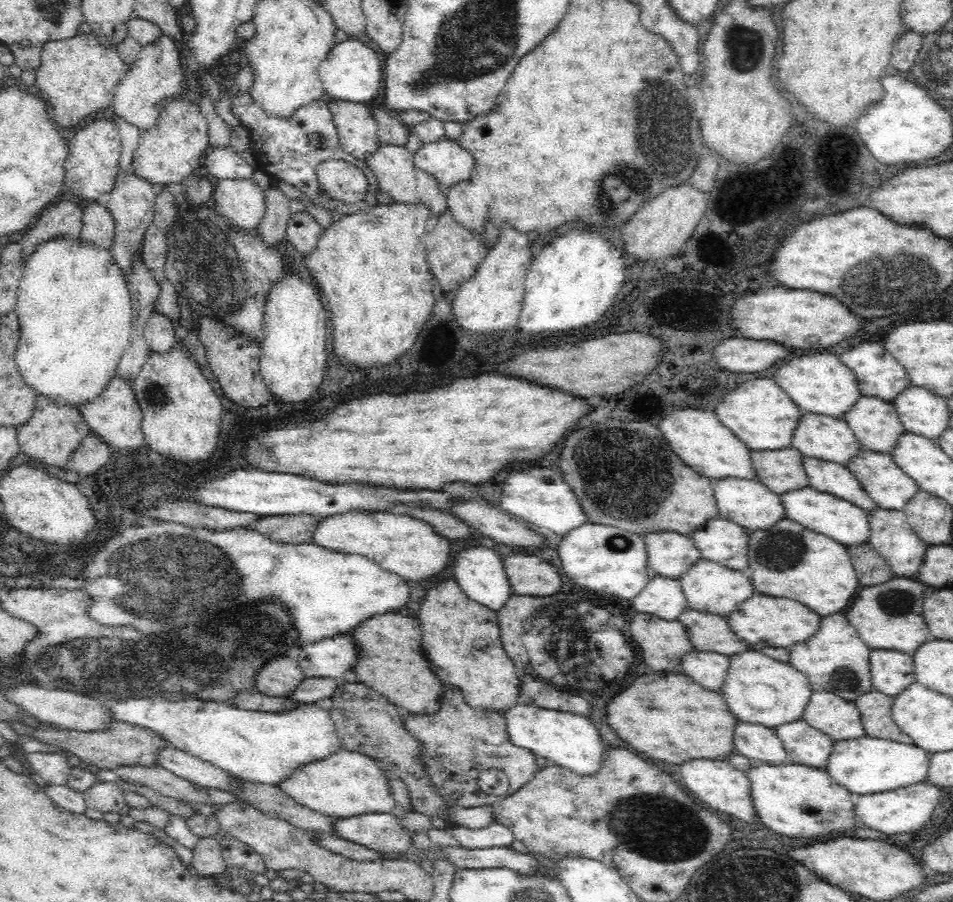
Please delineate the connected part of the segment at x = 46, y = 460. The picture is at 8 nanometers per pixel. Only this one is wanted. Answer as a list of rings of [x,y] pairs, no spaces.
[[[40,394],[37,396],[32,417],[26,425],[17,427],[17,443],[20,445],[21,452],[26,456],[58,469],[66,465],[72,452],[80,446],[81,440],[84,440],[90,433],[91,428],[82,417],[78,406],[57,404],[47,396]]]

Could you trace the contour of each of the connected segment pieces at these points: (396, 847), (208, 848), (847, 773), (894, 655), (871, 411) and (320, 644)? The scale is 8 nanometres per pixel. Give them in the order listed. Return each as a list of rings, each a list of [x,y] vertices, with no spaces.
[[[369,813],[333,819],[333,835],[378,853],[408,853],[413,834],[398,825],[391,813]]]
[[[202,837],[194,848],[194,857],[190,866],[197,876],[222,877],[227,865],[223,861],[221,848],[214,837]]]
[[[864,735],[854,740],[833,742],[830,756],[823,769],[834,782],[850,791],[853,796],[878,794],[908,784],[918,784],[928,774],[930,754],[912,743],[902,744],[890,739]]]
[[[871,650],[868,658],[872,688],[886,696],[900,694],[915,681],[912,656],[895,650]]]
[[[861,395],[841,418],[856,435],[861,448],[877,453],[890,453],[898,436],[905,432],[894,406],[875,397]]]
[[[337,635],[324,640],[304,644],[297,663],[305,677],[331,678],[339,681],[354,664],[354,646],[350,638]]]

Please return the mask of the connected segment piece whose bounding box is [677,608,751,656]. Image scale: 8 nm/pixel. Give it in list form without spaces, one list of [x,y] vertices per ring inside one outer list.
[[[688,608],[677,619],[686,628],[690,645],[696,651],[732,656],[751,649],[750,645],[738,639],[729,630],[726,618],[723,616],[701,613]]]

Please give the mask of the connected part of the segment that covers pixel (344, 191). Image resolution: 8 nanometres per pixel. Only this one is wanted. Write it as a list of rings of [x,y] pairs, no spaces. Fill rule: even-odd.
[[[344,159],[321,162],[316,169],[321,192],[329,194],[340,202],[364,201],[364,192],[368,186],[366,175],[358,165]]]

